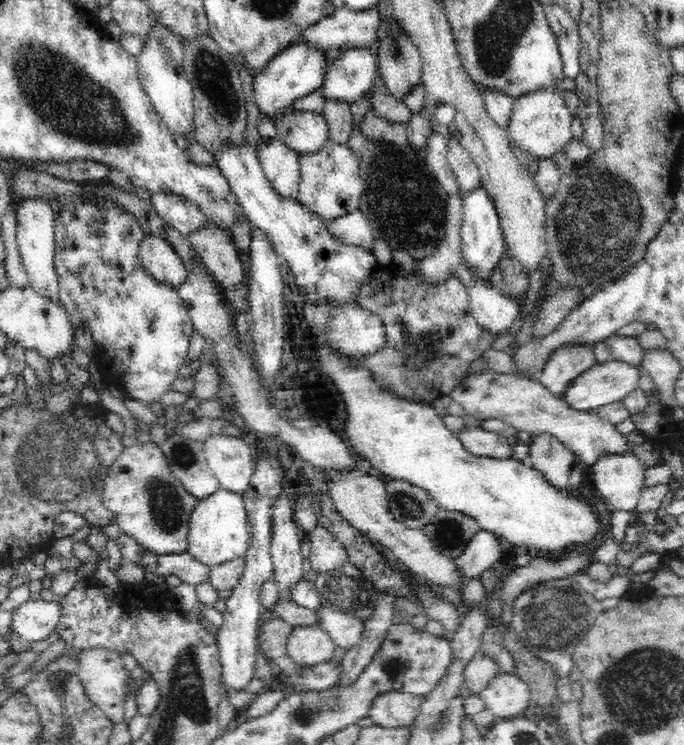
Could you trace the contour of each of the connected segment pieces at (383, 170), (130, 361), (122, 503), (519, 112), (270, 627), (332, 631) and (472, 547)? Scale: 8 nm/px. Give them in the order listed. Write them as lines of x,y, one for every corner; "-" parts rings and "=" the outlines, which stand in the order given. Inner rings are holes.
353,128
347,145
354,152
364,184
359,209
372,226
373,234
389,244
391,250
406,250
412,258
420,261
431,255
446,235
446,200
448,193
436,180
421,153
410,145
396,147
394,144
374,144
362,135
360,128
=
92,195
87,199
82,197
72,197
70,206
64,206
68,212
66,214
58,214
56,216
56,248
55,248
55,269
59,280
59,303
65,305
69,309
70,320
73,321
76,327
81,325
86,326
93,337
93,340
97,342
99,346
99,363
101,364
101,382
104,384
120,385
129,398
138,400
140,404
148,406
152,402
158,402
170,388
172,388
172,380
180,378
178,371
181,365
186,363
186,356
188,356
188,342
192,336
193,322
191,321
188,309
182,300
182,297
178,294
176,288
170,285
160,284
154,281
150,275
146,274
146,271
142,270
142,267
138,266
138,250
142,240
144,240
145,233
140,227
138,220
135,220
128,212
125,212
122,207
118,207
114,201
108,199
102,199
98,195
=
151,439
148,442
124,447
105,478
103,503
106,508
115,512
117,524
122,531
133,536
154,555
180,555
187,552
191,514
197,501
186,492
178,480
174,479
174,475
170,474
170,467
166,464
166,457
160,445
=
541,89
514,100
513,114
506,130
510,140
523,152
528,152
540,160
566,150
566,146
574,138
571,131
572,122
573,115
566,107
562,92
558,89
=
271,616
262,626
258,634
258,650
269,659
282,658
288,654
288,638
293,627
280,616
=
323,605
316,612
322,618
319,628
330,636
336,647
350,651
362,642
366,630
362,620
=
482,529
468,543
461,556
455,559
458,573
465,580
478,579
504,556
507,547
496,535

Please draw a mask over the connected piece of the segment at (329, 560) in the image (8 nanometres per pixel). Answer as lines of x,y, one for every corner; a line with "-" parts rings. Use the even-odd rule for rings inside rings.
318,525
304,538
311,543
309,559
312,570
322,574
349,561
344,546
334,539
324,527

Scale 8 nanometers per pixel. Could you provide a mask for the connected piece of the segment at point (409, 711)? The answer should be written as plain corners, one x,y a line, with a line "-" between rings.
388,692
372,702
370,718
382,728
410,727
421,712
424,698
412,694

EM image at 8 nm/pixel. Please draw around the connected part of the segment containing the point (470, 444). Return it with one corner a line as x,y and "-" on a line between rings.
464,426
460,432
456,432
456,435
463,442
464,448
476,456
517,459
514,458
513,448
508,444
507,437
495,432
488,432
481,426

